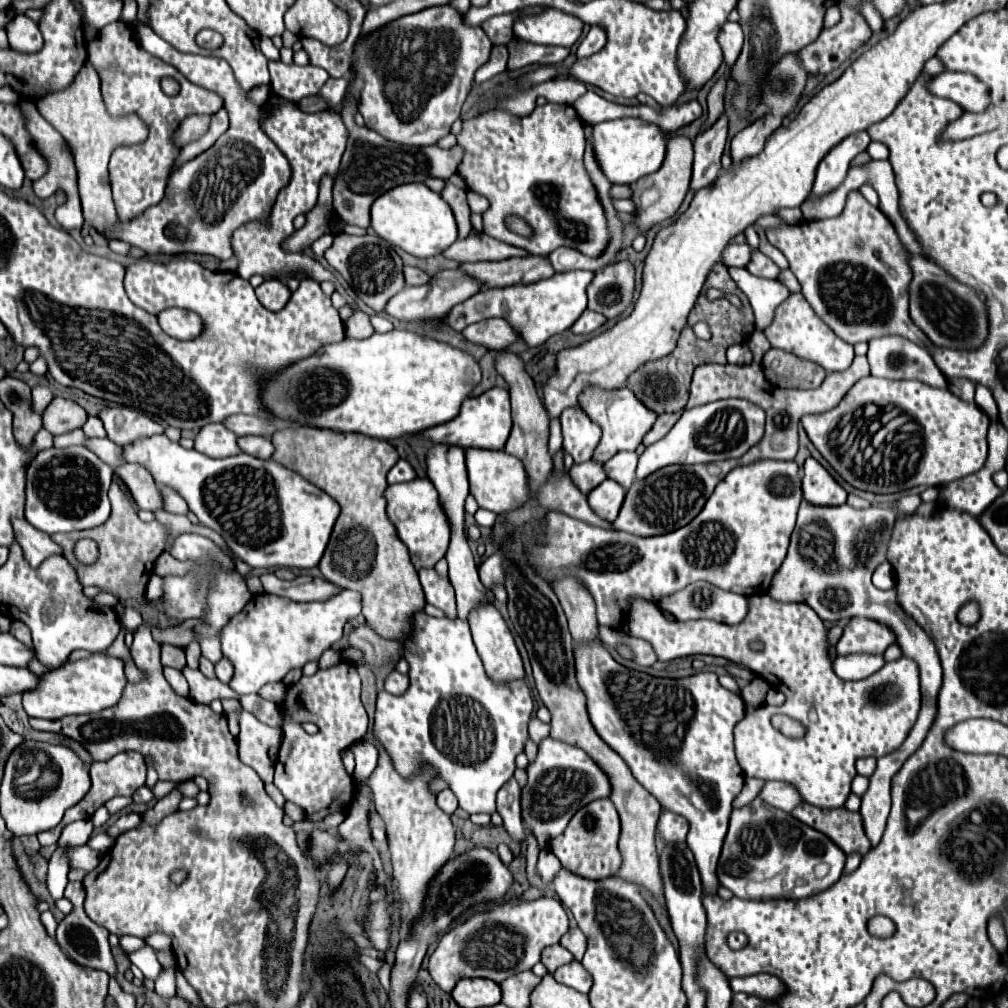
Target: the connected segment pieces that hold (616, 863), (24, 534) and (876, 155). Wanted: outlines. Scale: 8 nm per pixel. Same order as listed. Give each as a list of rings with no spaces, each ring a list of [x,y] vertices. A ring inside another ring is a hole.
[[[596,800],[588,804],[584,810],[578,810],[572,820],[568,822],[568,828],[550,840],[550,852],[562,862],[566,870],[572,870],[578,876],[584,878],[596,878],[596,876],[612,876],[618,872],[622,856],[618,850],[618,836],[620,836],[620,820],[614,804],[610,800]]]
[[[12,518],[12,528],[30,566],[40,566],[48,556],[62,554],[60,546],[46,532],[40,532],[24,518]]]
[[[870,142],[866,152],[870,154],[870,158],[872,158],[872,160],[886,160],[886,158],[888,158],[888,148],[886,148],[886,146],[882,146],[880,142]]]

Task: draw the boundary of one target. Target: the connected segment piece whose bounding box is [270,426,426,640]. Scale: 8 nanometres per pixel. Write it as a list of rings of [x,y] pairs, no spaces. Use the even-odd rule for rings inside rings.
[[[310,426],[276,430],[270,440],[274,444],[274,462],[298,472],[340,504],[340,516],[318,564],[324,578],[340,588],[362,594],[362,614],[378,636],[390,640],[406,638],[412,616],[422,610],[426,602],[408,548],[400,542],[394,524],[386,516],[386,500],[382,494],[388,488],[386,474],[398,460],[394,446],[384,440],[372,440],[370,436]]]

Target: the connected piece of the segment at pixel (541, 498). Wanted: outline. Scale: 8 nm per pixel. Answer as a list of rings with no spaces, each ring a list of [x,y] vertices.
[[[564,474],[562,478],[558,476],[550,476],[550,480],[542,486],[540,494],[538,494],[538,502],[548,508],[548,510],[558,510],[558,512],[564,512],[572,518],[580,518],[584,522],[590,522],[594,526],[600,526],[600,528],[612,528],[610,522],[606,520],[600,520],[588,506],[588,500],[586,496],[576,488],[572,486],[568,474]]]

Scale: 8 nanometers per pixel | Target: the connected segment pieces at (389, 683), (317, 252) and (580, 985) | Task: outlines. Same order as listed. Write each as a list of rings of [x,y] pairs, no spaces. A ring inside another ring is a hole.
[[[392,670],[384,680],[384,690],[390,694],[404,694],[408,688],[408,676]]]
[[[324,234],[324,236],[320,236],[320,238],[312,244],[312,252],[314,252],[314,256],[316,256],[316,258],[318,258],[318,256],[322,256],[326,248],[330,248],[332,238],[334,238],[332,234]]]
[[[572,960],[572,964],[560,966],[554,972],[554,978],[558,982],[582,992],[582,994],[588,994],[590,988],[592,988],[592,976],[588,976],[588,972],[584,970],[584,966],[578,960]]]

